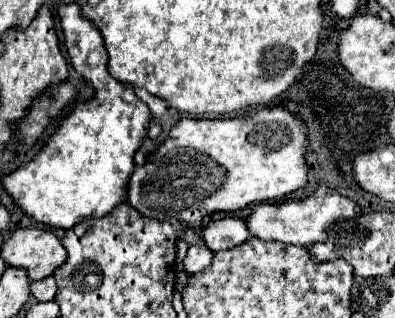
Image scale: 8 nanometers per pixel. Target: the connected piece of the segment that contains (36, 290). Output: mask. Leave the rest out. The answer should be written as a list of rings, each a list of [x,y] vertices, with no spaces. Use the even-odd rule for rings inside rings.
[[[47,276],[47,278],[43,278],[43,280],[31,282],[31,294],[33,294],[39,302],[49,302],[49,300],[53,300],[55,294],[57,294],[55,278],[53,278],[53,276]]]

